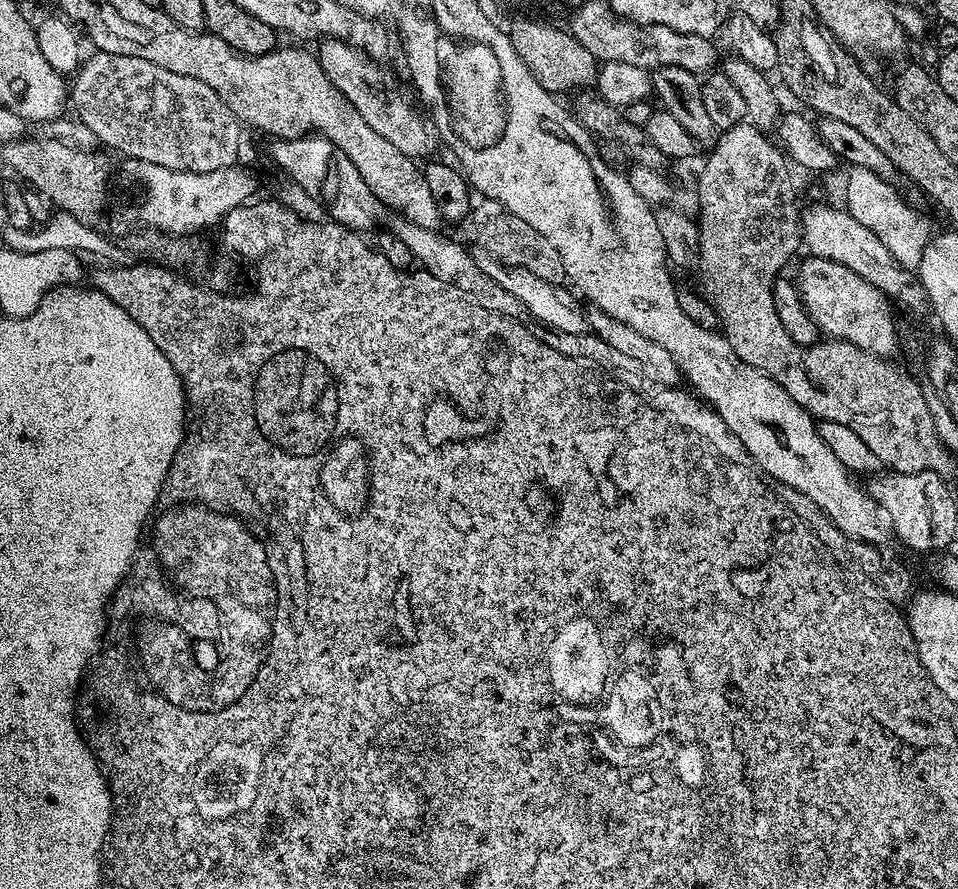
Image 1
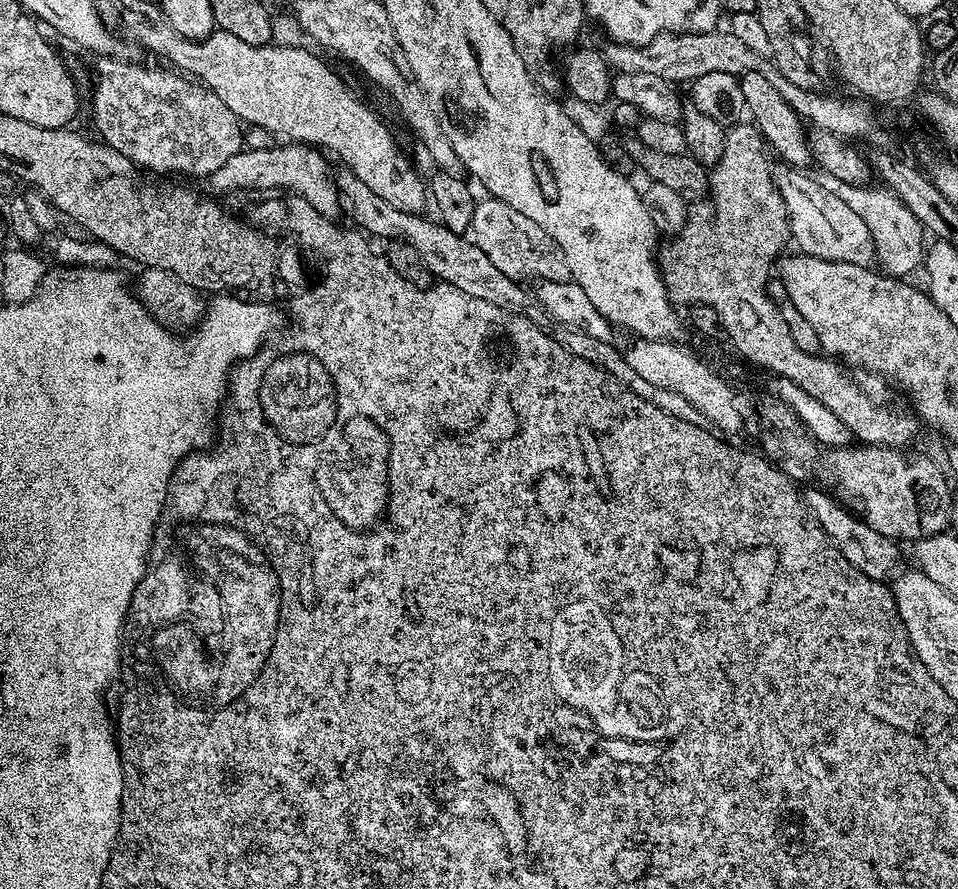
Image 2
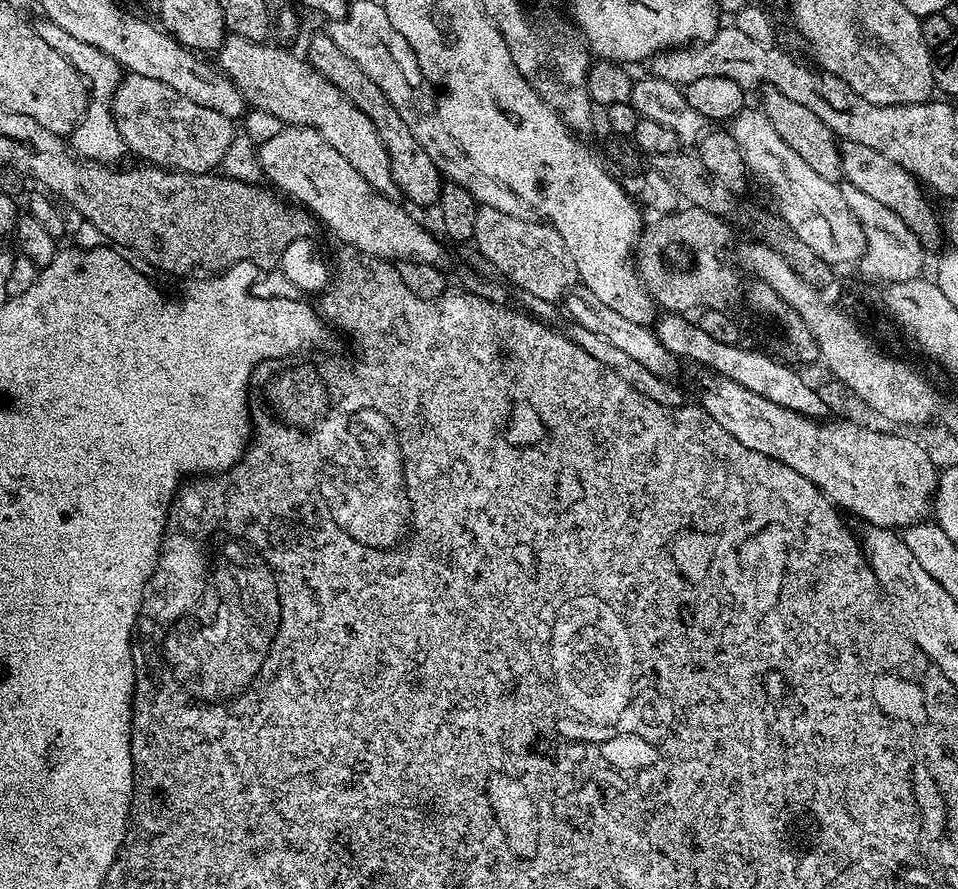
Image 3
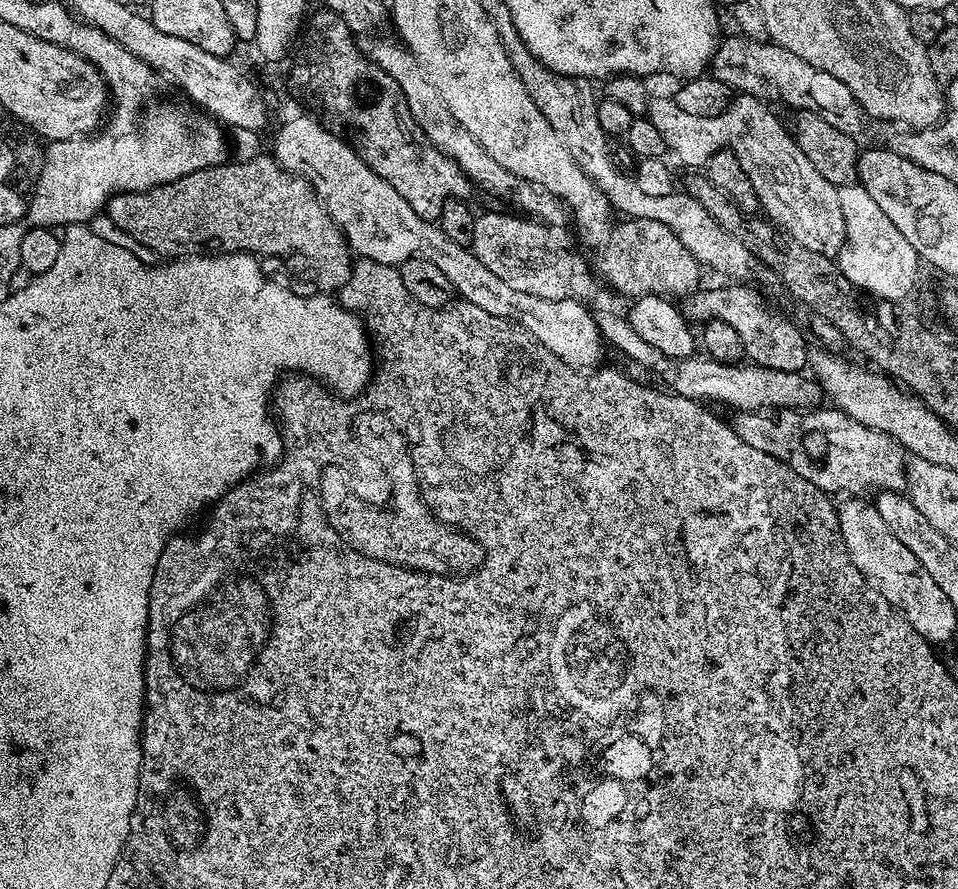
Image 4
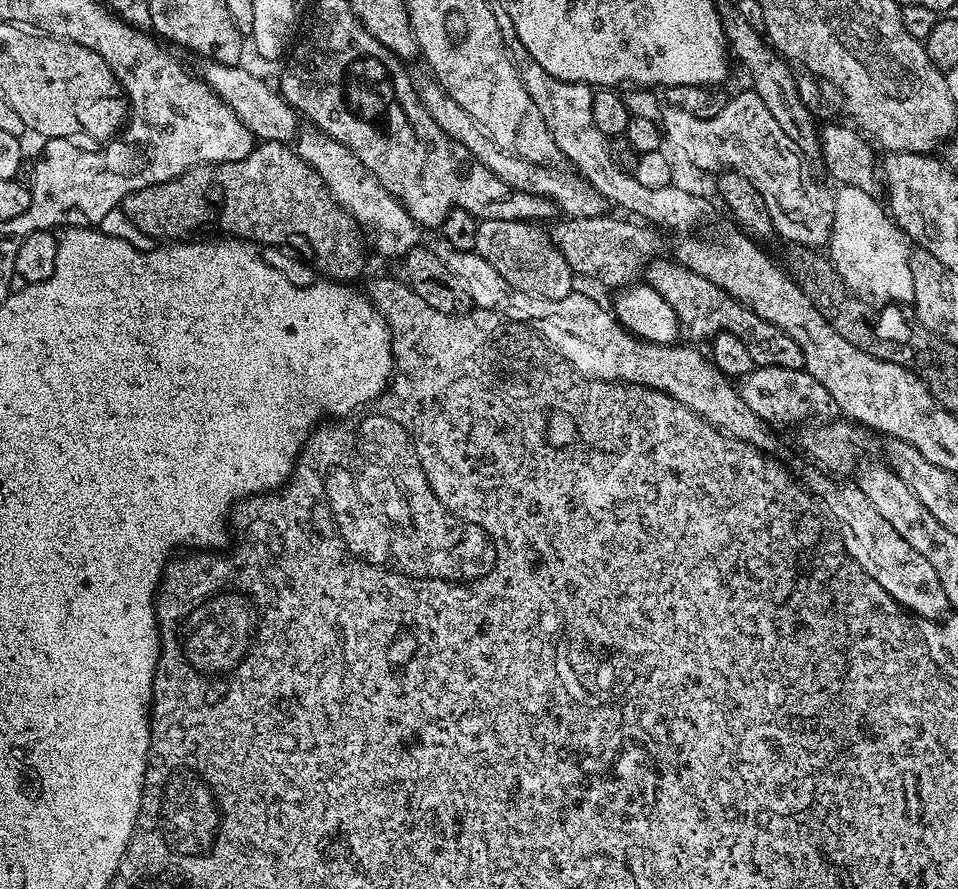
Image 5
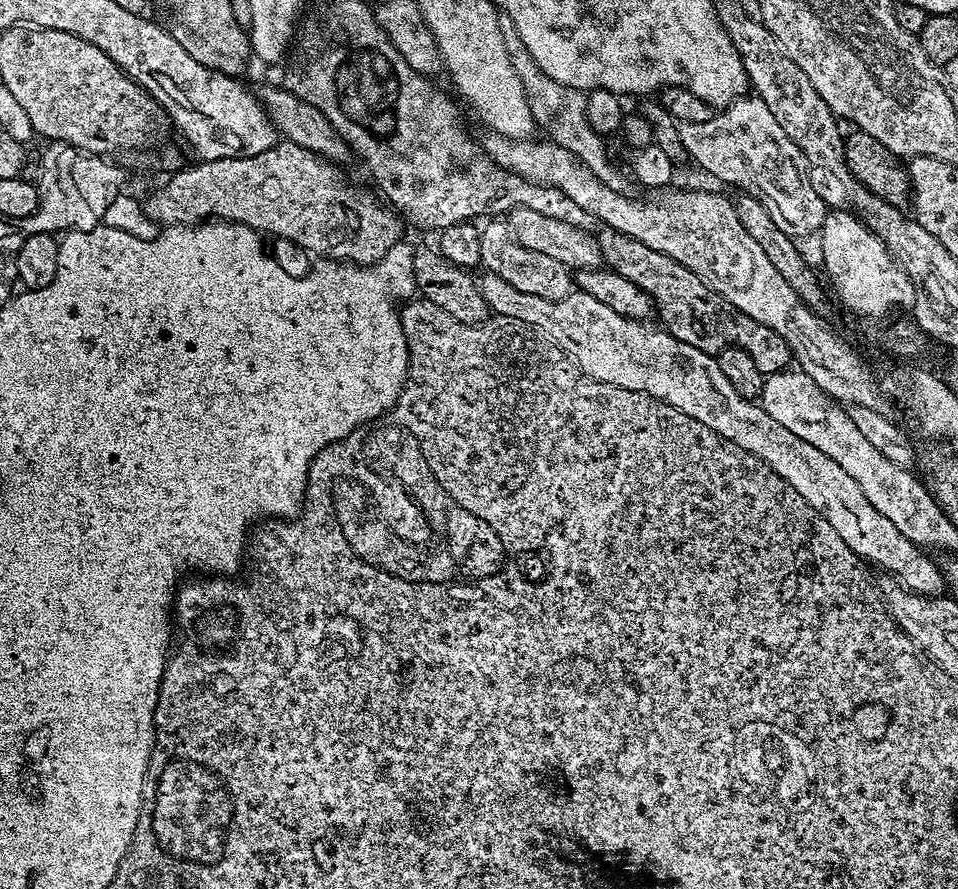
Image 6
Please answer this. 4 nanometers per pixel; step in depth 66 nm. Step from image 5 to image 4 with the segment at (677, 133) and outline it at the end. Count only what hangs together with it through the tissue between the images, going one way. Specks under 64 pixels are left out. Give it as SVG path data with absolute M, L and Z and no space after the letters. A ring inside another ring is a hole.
M748 94L737 95L728 109L714 118L685 114L675 99L653 95L648 101L646 118L658 126L668 152L692 168L688 170L703 169L715 152L724 148L731 150L738 162L742 162L742 170L746 170L758 194L763 215L777 229L787 232L809 250L839 257L846 238L846 222L838 203L837 185L826 182L826 178L810 166L810 158L802 154L785 121L783 124L758 97L744 95Z

